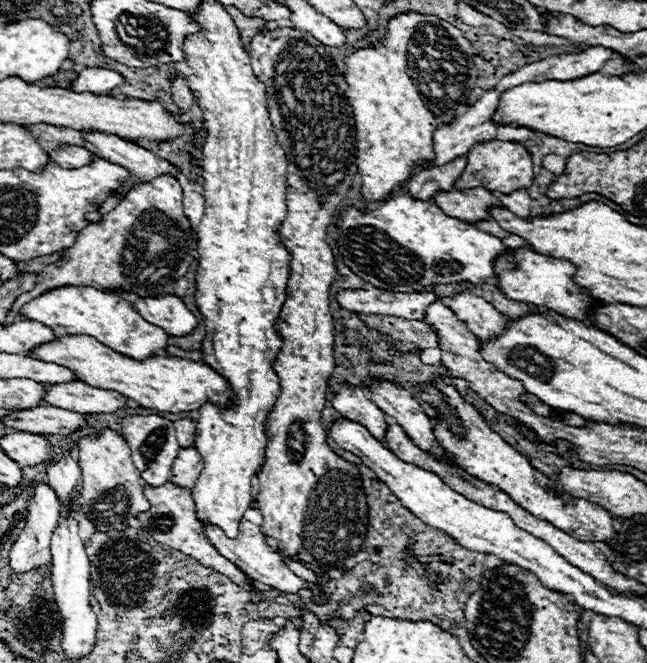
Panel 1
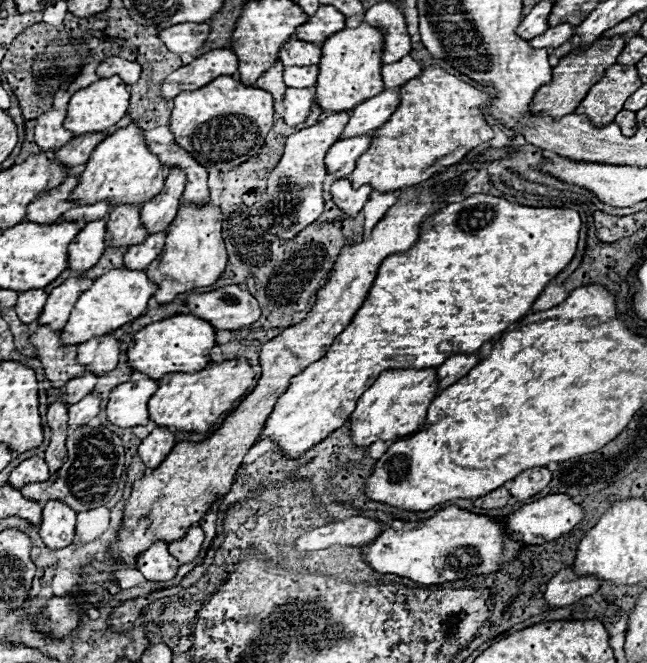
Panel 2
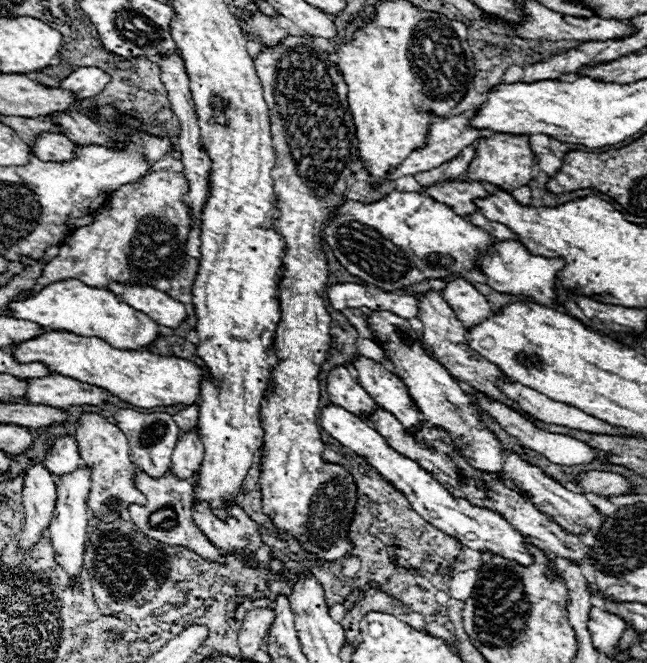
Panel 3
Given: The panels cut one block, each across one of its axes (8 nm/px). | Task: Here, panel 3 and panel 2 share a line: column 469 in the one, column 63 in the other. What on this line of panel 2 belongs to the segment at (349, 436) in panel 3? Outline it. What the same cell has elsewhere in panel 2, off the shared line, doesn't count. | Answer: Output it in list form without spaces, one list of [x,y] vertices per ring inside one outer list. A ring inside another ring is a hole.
[[[50,500],[44,504],[42,510],[42,524],[40,524],[40,538],[48,548],[64,548],[74,538],[74,522],[76,512],[60,500]]]

